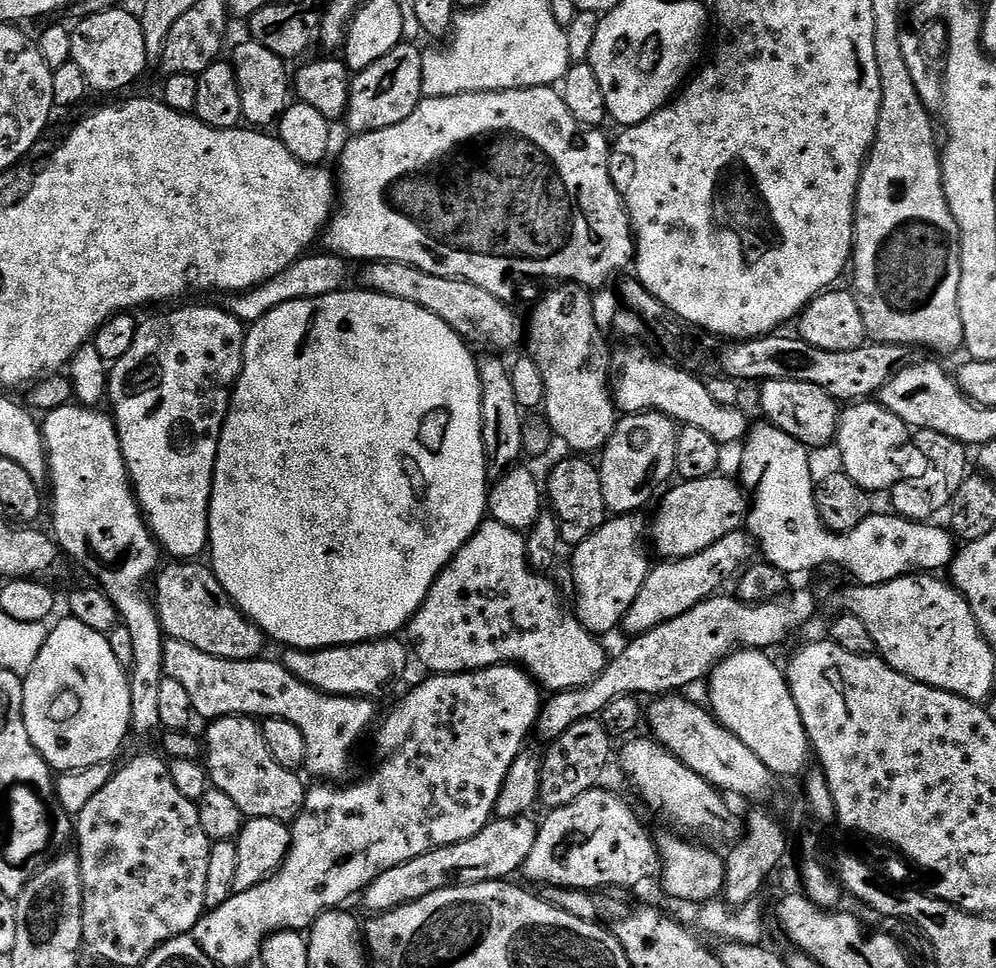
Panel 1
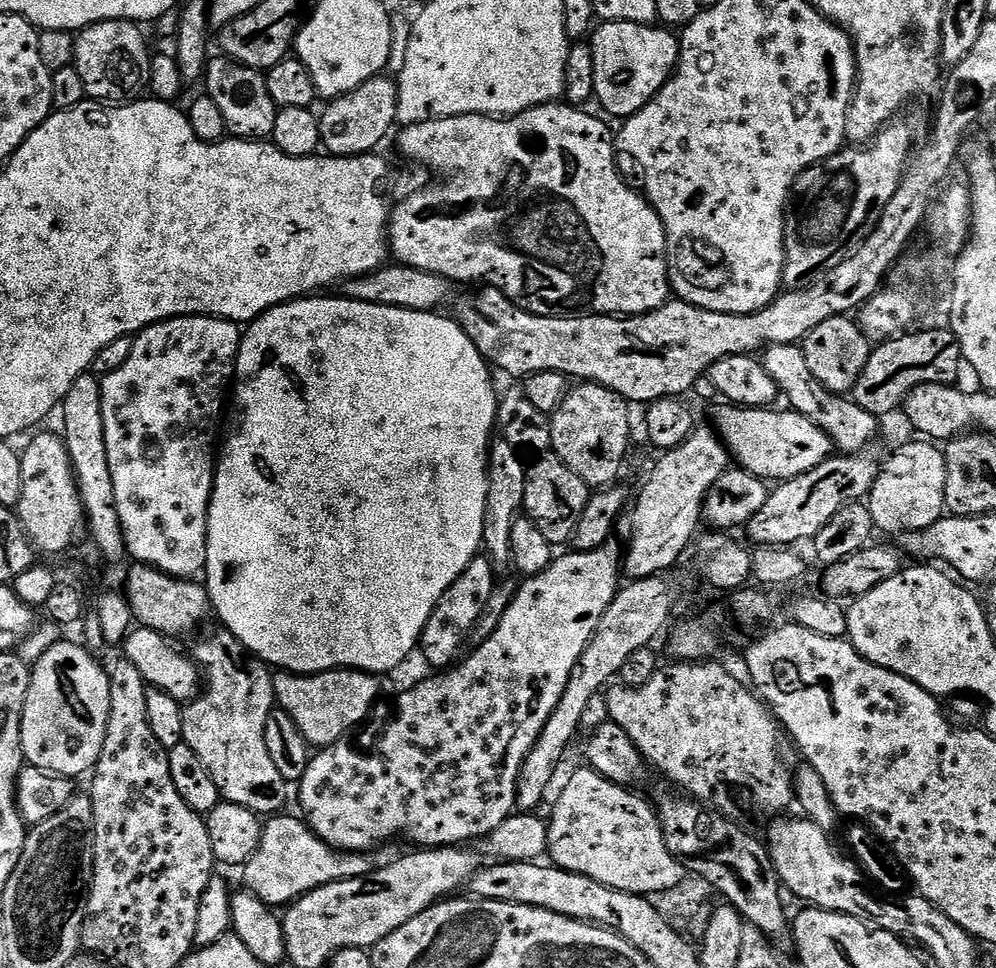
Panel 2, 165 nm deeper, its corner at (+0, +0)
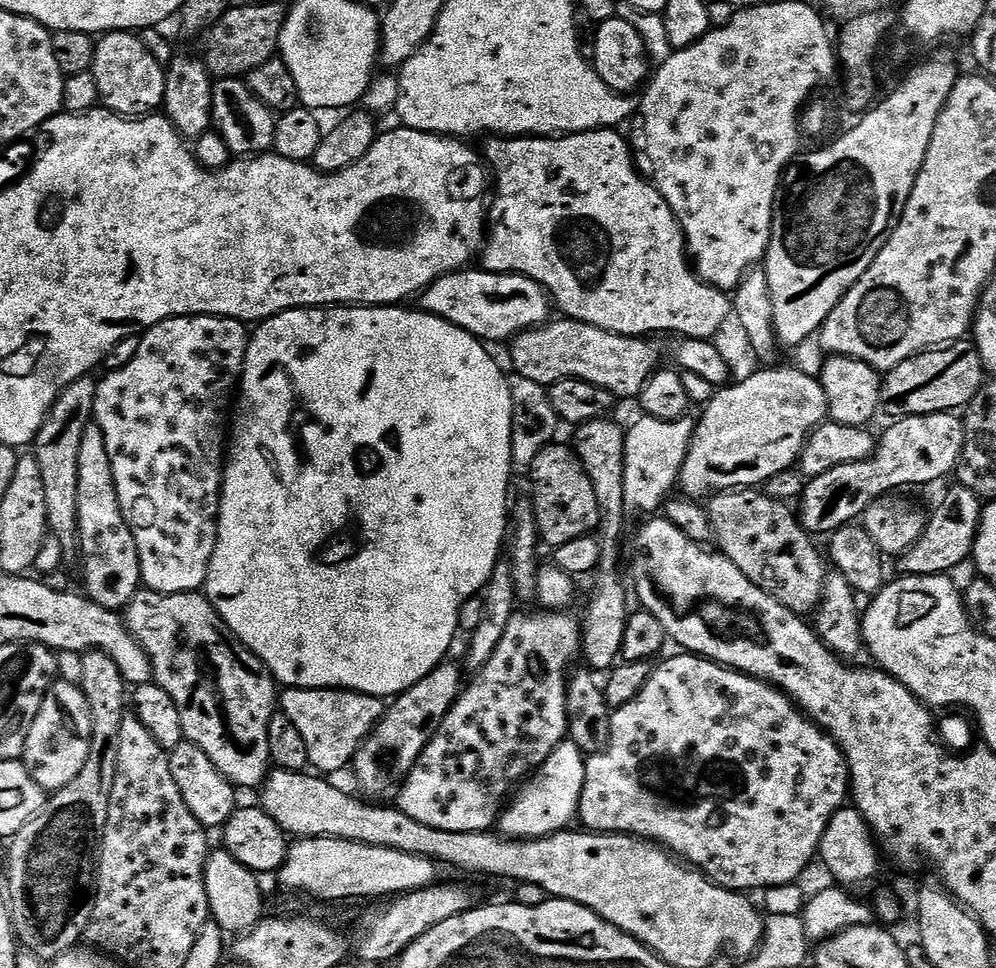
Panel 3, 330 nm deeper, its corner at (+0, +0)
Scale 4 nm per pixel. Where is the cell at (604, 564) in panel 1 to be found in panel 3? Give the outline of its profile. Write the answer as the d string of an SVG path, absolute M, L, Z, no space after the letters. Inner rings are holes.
M761 367L761 372L746 377L741 384L732 382L713 391L710 403L703 405L700 421L695 421L688 457L680 471L678 488L685 497L708 498L717 492L752 490L767 485L774 474L789 471L799 461L809 436L829 419L828 399L815 375L780 367Z

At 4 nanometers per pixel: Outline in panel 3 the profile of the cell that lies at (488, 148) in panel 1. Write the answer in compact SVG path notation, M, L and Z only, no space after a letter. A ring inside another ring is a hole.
M599 128L589 132L571 132L569 136L513 136L492 138L482 151L483 159L490 169L496 197L490 200L486 212L486 239L482 245L483 271L511 272L513 276L525 276L539 284L548 293L551 303L561 308L570 320L586 322L619 336L651 337L651 332L677 332L677 337L690 340L712 340L715 332L730 320L730 300L718 288L712 288L696 275L684 243L684 232L676 221L674 210L662 198L655 184L638 171L627 139L620 137L615 128Z

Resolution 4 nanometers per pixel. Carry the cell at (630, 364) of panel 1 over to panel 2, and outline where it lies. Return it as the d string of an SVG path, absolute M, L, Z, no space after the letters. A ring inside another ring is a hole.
M720 402L715 405L711 423L728 449L731 459L745 472L765 482L793 480L831 460L832 439L810 418L791 410L775 412L775 407L742 408L739 404Z

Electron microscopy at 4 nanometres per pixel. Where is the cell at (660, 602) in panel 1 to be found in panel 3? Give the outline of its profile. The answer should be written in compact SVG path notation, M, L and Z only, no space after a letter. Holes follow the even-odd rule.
M935 412L934 414L922 414L921 416L901 416L884 432L884 437L879 437L876 451L872 453L868 459L862 462L852 462L846 466L836 466L834 470L826 470L826 474L821 476L811 477L804 485L804 491L800 494L798 501L798 519L809 534L817 534L816 532L824 532L823 534L831 534L842 527L843 524L850 524L859 521L867 508L879 498L879 496L886 496L895 493L897 490L908 490L911 484L932 484L935 480L940 480L943 476L951 477L956 470L956 464L960 461L962 454L962 446L964 445L964 422L959 415L951 412Z

